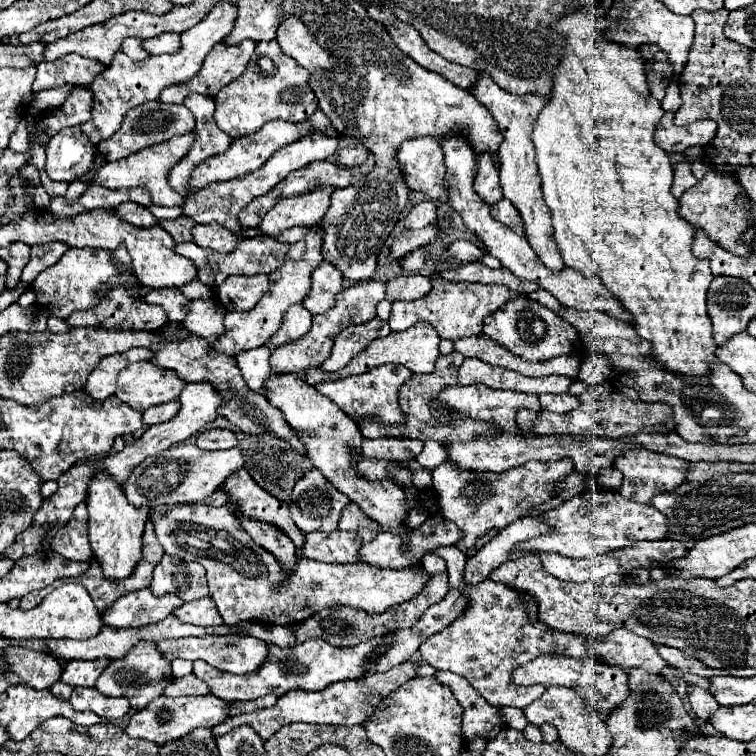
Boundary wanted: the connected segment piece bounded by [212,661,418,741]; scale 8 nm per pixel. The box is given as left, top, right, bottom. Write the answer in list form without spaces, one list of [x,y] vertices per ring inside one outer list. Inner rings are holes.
[[[406,661],[406,663],[402,663],[402,665],[398,665],[390,671],[372,673],[372,675],[366,675],[366,677],[356,679],[356,681],[340,681],[340,683],[328,685],[322,691],[302,691],[302,689],[298,689],[298,691],[292,691],[292,693],[286,693],[284,697],[280,697],[276,701],[276,705],[270,707],[270,709],[260,709],[260,711],[228,717],[224,723],[214,727],[212,737],[218,739],[220,735],[224,735],[224,733],[228,733],[228,731],[232,731],[234,727],[240,727],[240,725],[250,725],[252,729],[256,729],[256,733],[264,741],[270,739],[280,727],[296,723],[296,721],[328,723],[328,725],[362,725],[374,713],[378,703],[388,693],[392,693],[394,689],[398,689],[402,683],[410,681],[416,675],[416,669],[418,669],[418,665]]]

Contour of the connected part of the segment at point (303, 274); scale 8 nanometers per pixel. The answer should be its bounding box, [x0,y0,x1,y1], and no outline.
[212,229,322,357]

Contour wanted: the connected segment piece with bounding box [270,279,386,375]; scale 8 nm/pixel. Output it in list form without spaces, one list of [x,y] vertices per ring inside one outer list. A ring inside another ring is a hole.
[[[366,281],[366,283],[358,283],[354,287],[348,287],[344,291],[340,291],[336,295],[336,307],[330,309],[328,313],[322,313],[322,315],[316,315],[314,321],[312,321],[312,329],[296,339],[296,341],[290,341],[286,345],[280,345],[272,351],[270,355],[270,367],[274,373],[302,373],[306,371],[308,367],[320,367],[322,361],[330,355],[332,351],[332,343],[334,343],[334,337],[350,323],[364,323],[364,321],[370,321],[372,317],[376,317],[376,303],[380,299],[384,299],[384,291],[386,291],[386,285],[382,281]]]

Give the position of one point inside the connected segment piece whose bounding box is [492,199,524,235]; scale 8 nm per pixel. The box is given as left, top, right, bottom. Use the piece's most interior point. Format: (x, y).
(504, 211)

